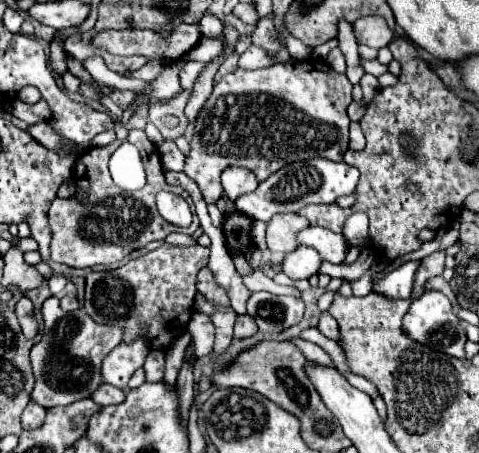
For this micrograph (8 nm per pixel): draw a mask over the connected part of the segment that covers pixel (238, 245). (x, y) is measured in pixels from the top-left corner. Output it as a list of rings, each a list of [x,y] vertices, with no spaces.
[[[232,210],[226,214],[222,230],[226,238],[226,248],[230,254],[246,254],[254,248],[252,226],[254,226],[254,220],[238,210]]]

